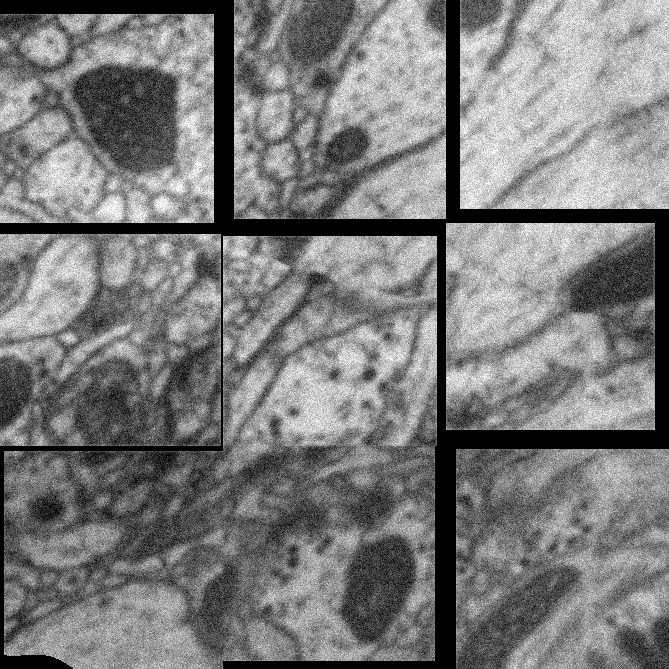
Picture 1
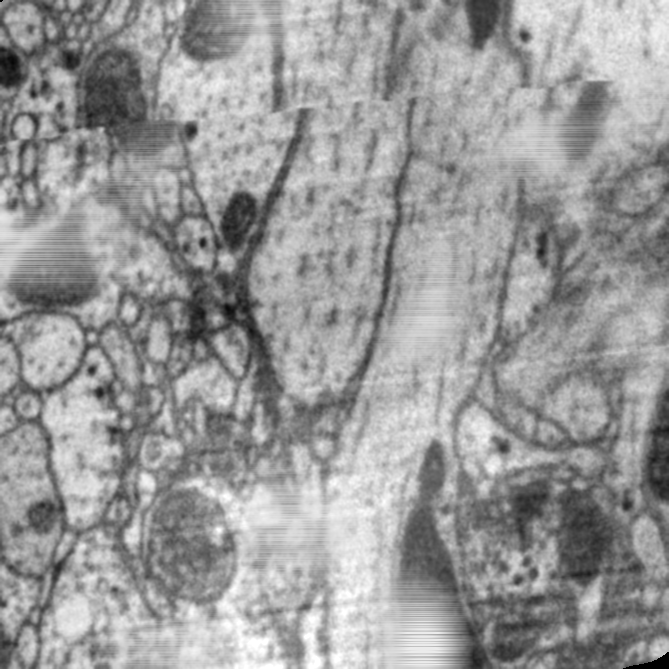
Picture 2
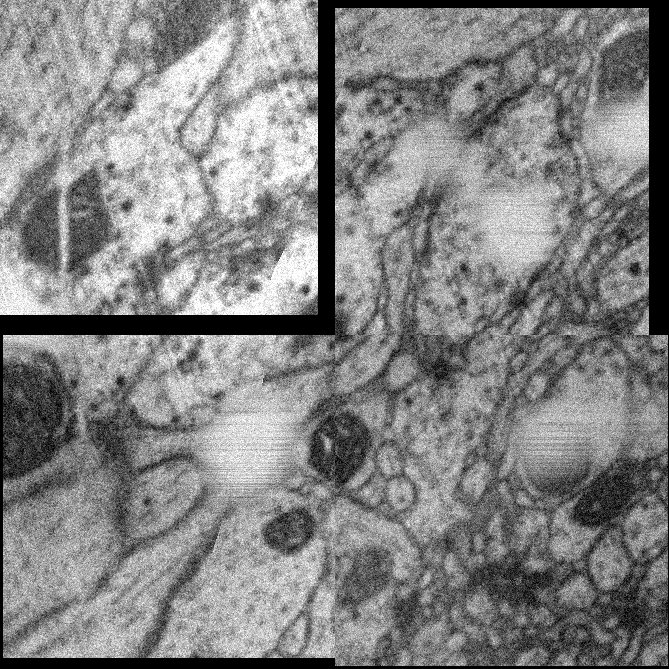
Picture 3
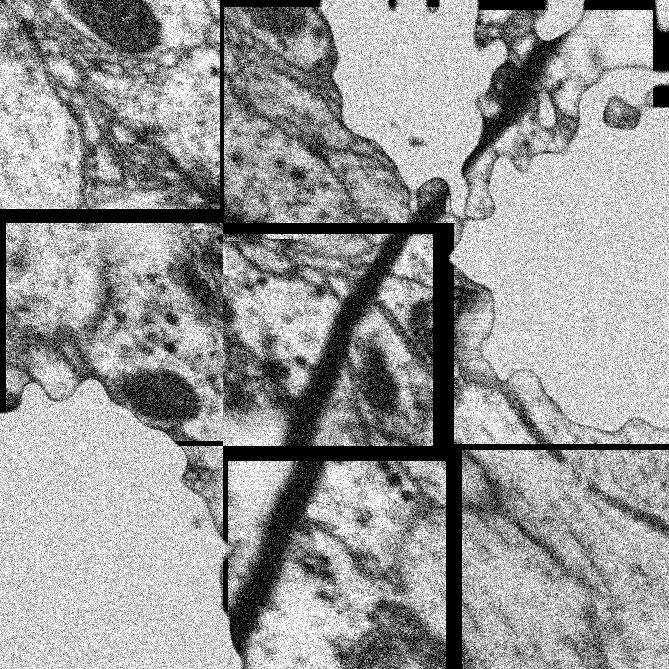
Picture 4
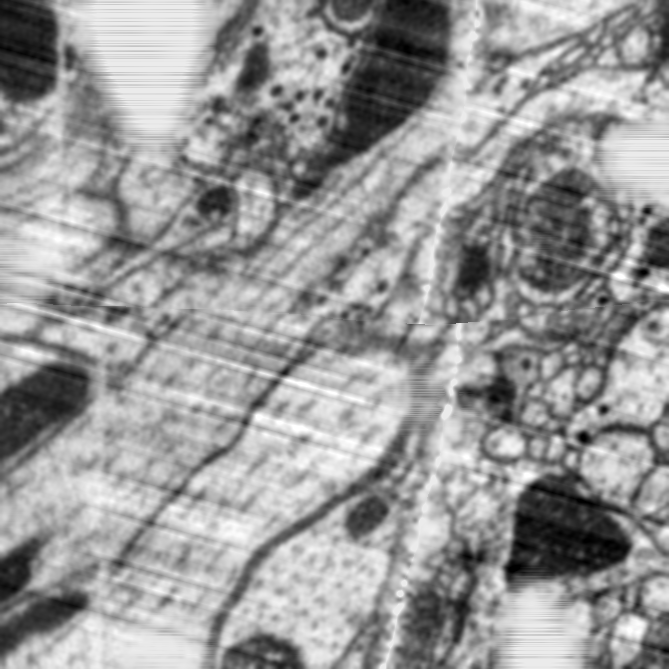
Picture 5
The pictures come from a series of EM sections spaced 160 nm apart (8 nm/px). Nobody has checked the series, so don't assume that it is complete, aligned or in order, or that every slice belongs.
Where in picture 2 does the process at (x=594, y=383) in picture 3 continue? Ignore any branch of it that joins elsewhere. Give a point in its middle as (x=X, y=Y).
(x=49, y=346)

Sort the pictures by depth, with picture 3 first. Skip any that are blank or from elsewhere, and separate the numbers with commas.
3, 4, 1, 5, 2

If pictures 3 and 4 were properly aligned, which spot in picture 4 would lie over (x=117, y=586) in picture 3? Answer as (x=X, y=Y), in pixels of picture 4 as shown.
(x=592, y=564)

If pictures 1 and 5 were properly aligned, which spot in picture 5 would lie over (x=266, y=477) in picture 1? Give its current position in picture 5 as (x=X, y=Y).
(x=373, y=190)

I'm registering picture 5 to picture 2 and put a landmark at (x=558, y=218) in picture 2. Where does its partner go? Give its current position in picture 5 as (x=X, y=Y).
(x=115, y=326)

